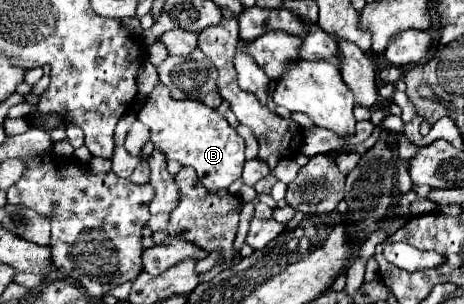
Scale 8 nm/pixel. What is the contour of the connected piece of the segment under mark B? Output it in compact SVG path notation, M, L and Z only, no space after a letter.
M159 83L149 95L143 109L139 109L137 119L151 129L151 143L155 145L155 149L163 151L167 159L175 159L181 165L193 167L199 175L199 181L209 191L227 189L241 177L245 163L245 141L215 109L205 107L195 99L171 99L167 87Z

